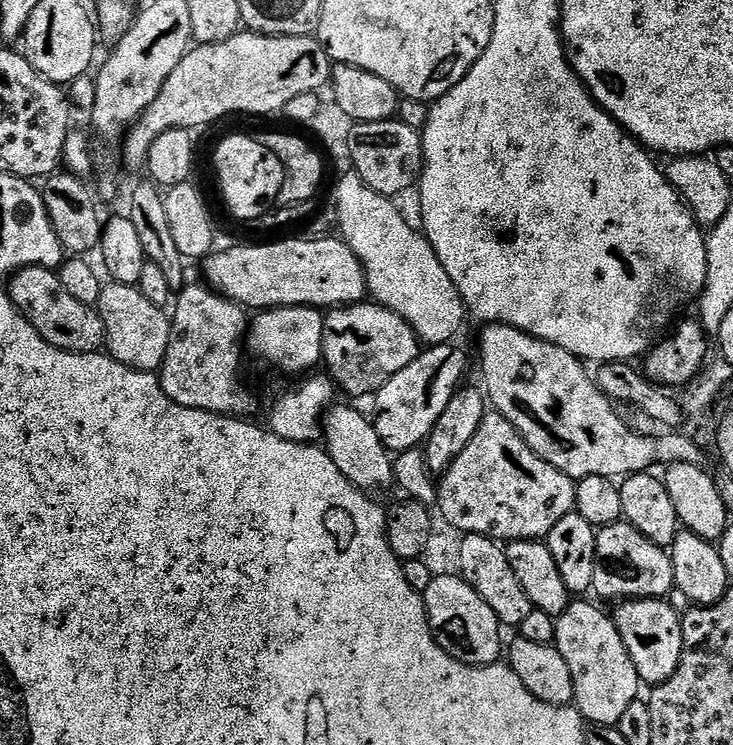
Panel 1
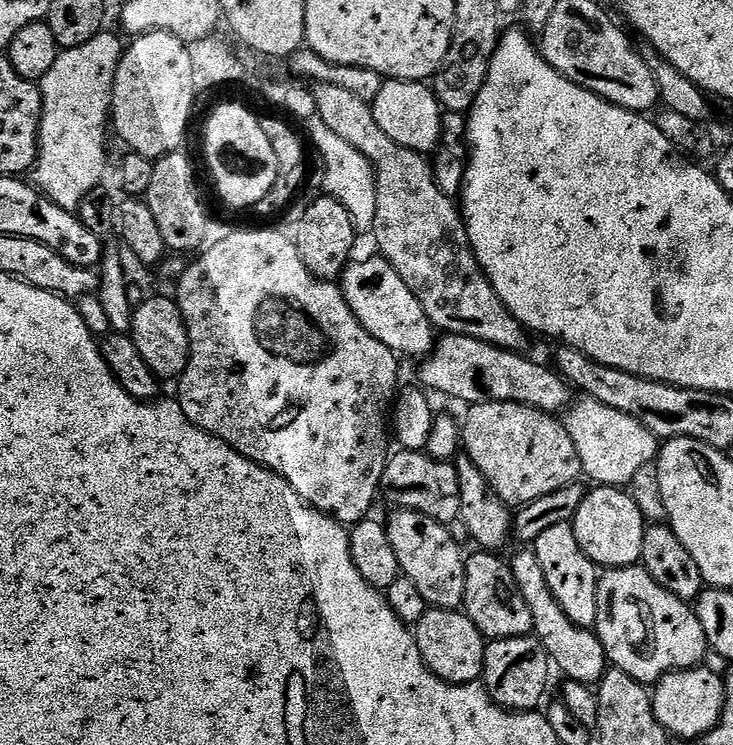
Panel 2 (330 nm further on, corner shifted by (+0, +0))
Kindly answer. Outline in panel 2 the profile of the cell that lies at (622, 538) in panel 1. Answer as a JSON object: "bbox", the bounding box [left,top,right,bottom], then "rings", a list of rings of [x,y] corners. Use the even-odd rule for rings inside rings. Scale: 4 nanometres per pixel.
{"bbox":[602,566,709,686],"rings":[[[643,566],[605,571],[602,588],[606,593],[606,619],[603,621],[602,639],[608,649],[609,659],[615,667],[621,668],[641,684],[652,686],[674,671],[695,668],[703,661],[700,659],[704,655],[709,655],[708,639],[702,630],[702,622],[696,617],[695,607],[663,588]]]}

